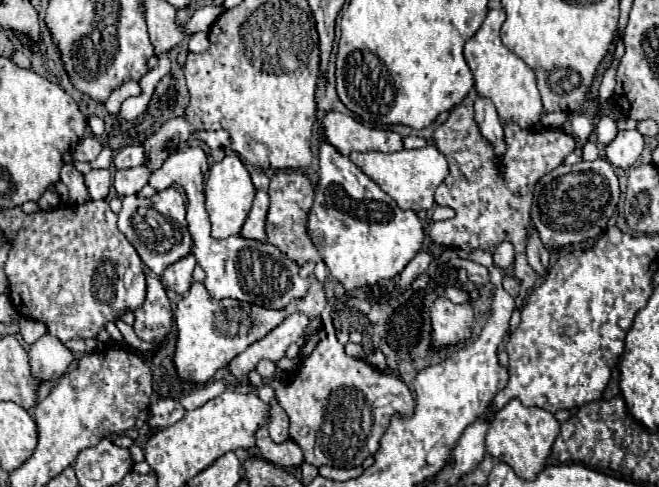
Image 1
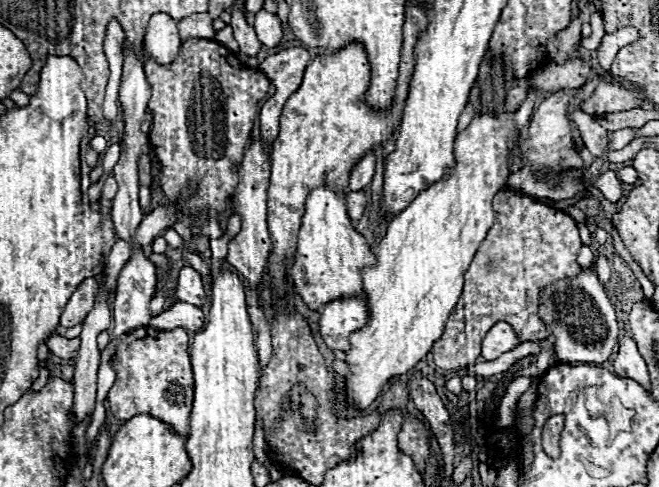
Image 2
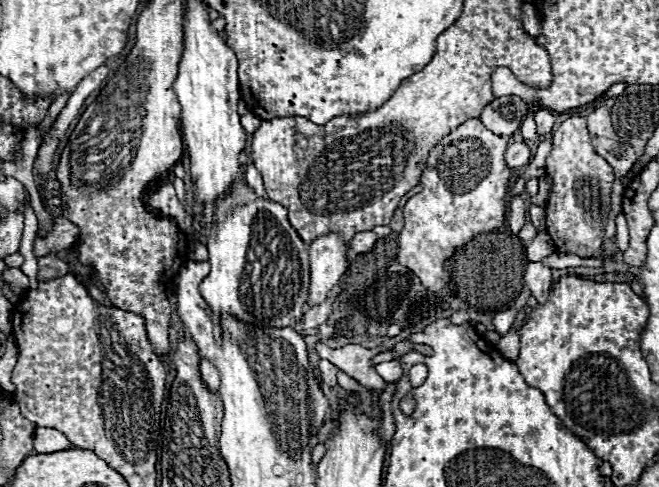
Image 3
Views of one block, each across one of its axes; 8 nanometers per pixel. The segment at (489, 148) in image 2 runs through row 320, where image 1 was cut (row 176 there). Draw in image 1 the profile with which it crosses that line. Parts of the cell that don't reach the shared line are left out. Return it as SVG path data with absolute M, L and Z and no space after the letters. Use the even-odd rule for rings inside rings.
M428 144L420 150L400 150L400 152L352 152L348 156L370 180L374 180L386 194L390 194L402 210L430 210L434 206L434 192L448 174L448 162L444 154Z

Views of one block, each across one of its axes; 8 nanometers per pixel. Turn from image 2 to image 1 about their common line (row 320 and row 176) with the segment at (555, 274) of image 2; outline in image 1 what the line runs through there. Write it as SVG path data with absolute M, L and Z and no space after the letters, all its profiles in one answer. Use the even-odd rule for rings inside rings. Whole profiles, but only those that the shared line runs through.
M470 92L460 106L450 110L450 116L444 124L434 130L434 144L446 156L450 174L436 190L436 204L450 206L456 210L452 220L434 222L430 228L430 238L436 244L462 248L472 252L476 248L494 252L496 246L504 240L514 244L516 262L514 274L522 284L520 296L516 298L516 310L510 318L510 332L514 332L520 324L520 306L526 294L532 290L536 282L536 274L526 260L526 226L530 226L530 202L536 182L552 172L562 160L576 148L576 142L570 134L560 128L544 128L542 132L532 134L530 130L522 130L512 122L506 126L506 144L508 150L504 154L504 162L496 162L490 150L490 144L478 134L478 126L474 122L474 92ZM504 164L504 174L500 176L500 166ZM474 200L474 202L472 202Z

